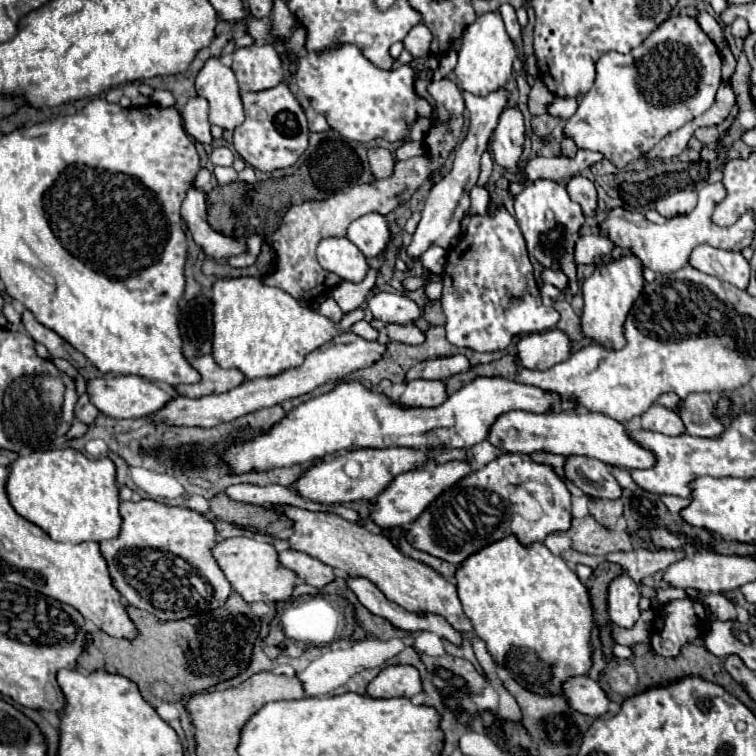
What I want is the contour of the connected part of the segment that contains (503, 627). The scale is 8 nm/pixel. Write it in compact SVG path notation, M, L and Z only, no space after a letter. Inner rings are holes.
M507 536L501 542L469 556L469 560L465 560L457 570L455 578L459 600L467 618L473 622L475 634L483 638L493 660L507 668L525 690L539 696L563 694L563 682L589 672L593 664L591 630L595 622L587 586L577 578L575 570L567 566L561 556L551 554L545 544L535 542L531 546L521 546L515 536Z

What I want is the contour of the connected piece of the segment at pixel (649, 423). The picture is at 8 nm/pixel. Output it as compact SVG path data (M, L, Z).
M653 404L641 416L641 428L661 432L667 436L677 436L677 434L685 432L685 426L683 426L683 420L679 418L679 414L675 410L661 406L661 404Z

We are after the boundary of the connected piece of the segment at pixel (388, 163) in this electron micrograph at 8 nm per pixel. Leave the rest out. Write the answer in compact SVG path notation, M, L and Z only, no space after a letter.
M371 148L369 162L371 162L375 178L389 178L393 174L395 156L387 148Z

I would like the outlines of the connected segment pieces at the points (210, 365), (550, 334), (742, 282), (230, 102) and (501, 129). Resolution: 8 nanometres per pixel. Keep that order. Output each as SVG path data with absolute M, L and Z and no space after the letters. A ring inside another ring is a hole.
M211 354L197 356L189 364L201 374L201 380L197 384L179 384L179 386L175 386L177 394L181 394L181 396L201 398L201 396L207 396L207 394L223 394L223 392L229 392L229 390L233 390L233 388L237 388L239 384L245 382L245 376L239 370L221 368L213 360Z
M559 328L539 334L529 334L517 344L517 358L525 368L551 368L567 360L571 354L571 340Z
M697 246L691 252L689 264L705 274L717 276L723 282L729 282L741 290L749 284L749 262L739 252L717 250L711 246Z
M209 58L195 80L197 94L209 102L209 122L223 130L235 130L243 124L243 104L235 74L219 58Z
M505 108L491 140L493 160L499 166L503 166L509 174L517 174L523 144L525 144L523 114L517 108Z

